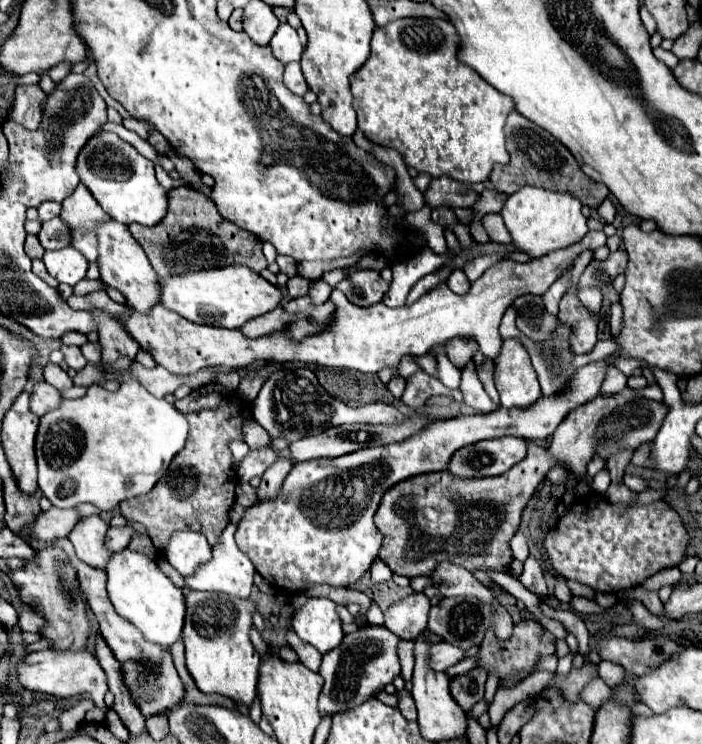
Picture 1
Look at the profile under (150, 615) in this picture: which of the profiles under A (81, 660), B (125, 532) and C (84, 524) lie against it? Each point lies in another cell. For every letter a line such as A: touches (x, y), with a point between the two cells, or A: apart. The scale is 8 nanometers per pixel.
A: apart
B: touches (120, 550)
C: touches (108, 560)

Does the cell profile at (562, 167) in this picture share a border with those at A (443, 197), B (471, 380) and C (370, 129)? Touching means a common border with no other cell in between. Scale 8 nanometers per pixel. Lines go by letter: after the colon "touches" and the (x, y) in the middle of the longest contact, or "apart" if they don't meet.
A: apart
B: apart
C: touches (504, 145)

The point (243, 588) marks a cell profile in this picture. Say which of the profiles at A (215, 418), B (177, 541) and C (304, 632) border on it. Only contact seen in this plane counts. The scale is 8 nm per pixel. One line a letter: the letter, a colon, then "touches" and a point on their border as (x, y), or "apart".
A: touches (220, 534)
B: touches (201, 564)
C: apart

